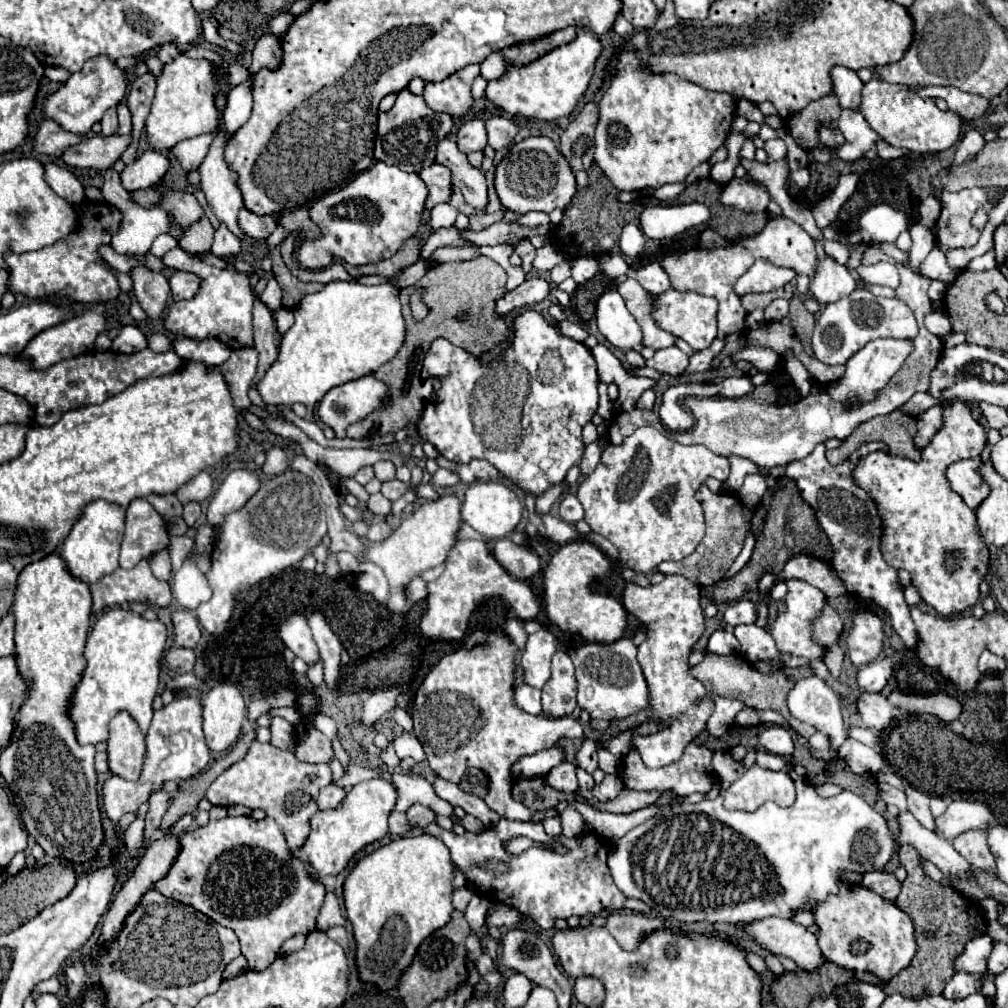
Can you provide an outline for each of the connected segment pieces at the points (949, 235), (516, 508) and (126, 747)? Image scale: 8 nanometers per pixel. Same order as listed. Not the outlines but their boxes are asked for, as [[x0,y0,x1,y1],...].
[[932,188,990,248],[460,482,522,540],[108,712,144,780]]

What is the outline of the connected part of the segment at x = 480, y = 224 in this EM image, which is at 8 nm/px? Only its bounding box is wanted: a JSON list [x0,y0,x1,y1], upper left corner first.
[469,210,504,231]

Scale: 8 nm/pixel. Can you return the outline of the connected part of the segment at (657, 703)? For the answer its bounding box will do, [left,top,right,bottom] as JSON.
[622,574,714,768]

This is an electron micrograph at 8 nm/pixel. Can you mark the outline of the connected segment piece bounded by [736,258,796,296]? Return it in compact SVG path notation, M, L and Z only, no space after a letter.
M760 258L748 268L748 272L744 276L740 276L740 280L736 282L736 294L742 296L742 294L750 294L750 292L770 292L770 290L782 288L794 276L796 276L794 270L774 266Z

